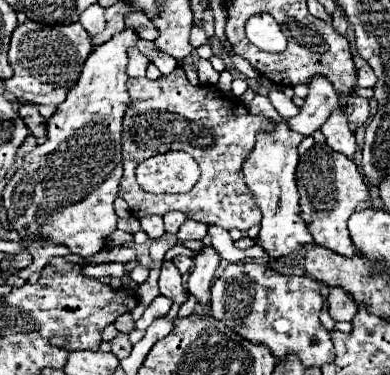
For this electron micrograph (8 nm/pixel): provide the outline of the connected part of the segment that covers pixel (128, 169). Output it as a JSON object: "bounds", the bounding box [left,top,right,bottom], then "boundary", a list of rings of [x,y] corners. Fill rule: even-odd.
{"bounds":[119,66,269,232],"boundary":[[[181,66],[159,80],[129,78],[127,90],[131,94],[131,106],[123,116],[125,174],[119,184],[119,196],[129,204],[131,214],[135,218],[143,218],[149,214],[163,216],[169,210],[179,210],[207,226],[221,226],[225,230],[239,228],[243,232],[259,224],[261,210],[241,178],[241,166],[249,156],[249,150],[255,146],[257,130],[269,126],[269,118],[249,114],[243,102],[237,102],[237,98],[223,94],[215,86],[189,84]],[[169,150],[191,154],[201,168],[201,178],[187,194],[145,192],[135,180],[137,164],[153,154]]]}

